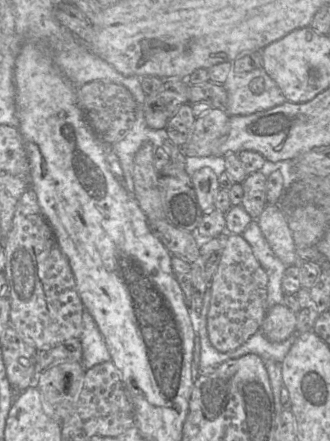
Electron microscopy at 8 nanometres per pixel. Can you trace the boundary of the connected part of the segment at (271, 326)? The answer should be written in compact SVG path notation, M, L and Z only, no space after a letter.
M283 304L268 309L260 330L273 343L285 341L295 333L297 315Z

